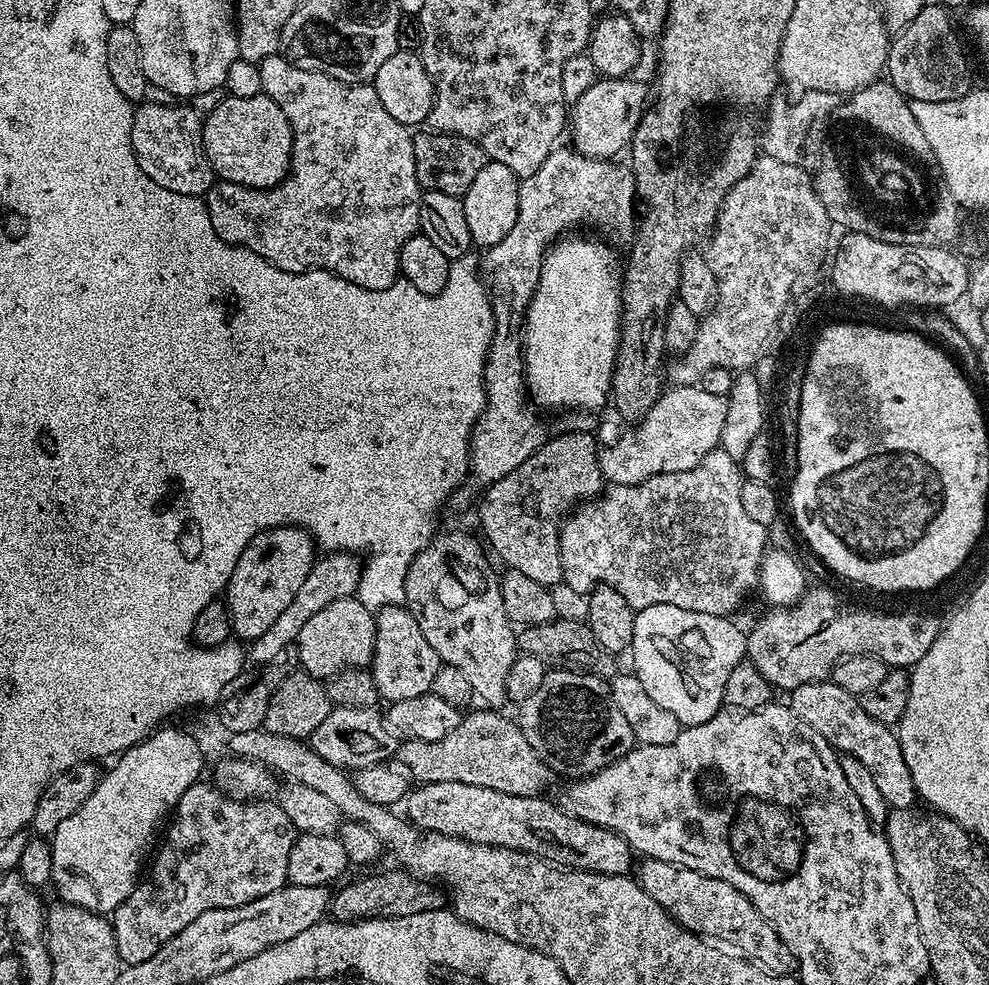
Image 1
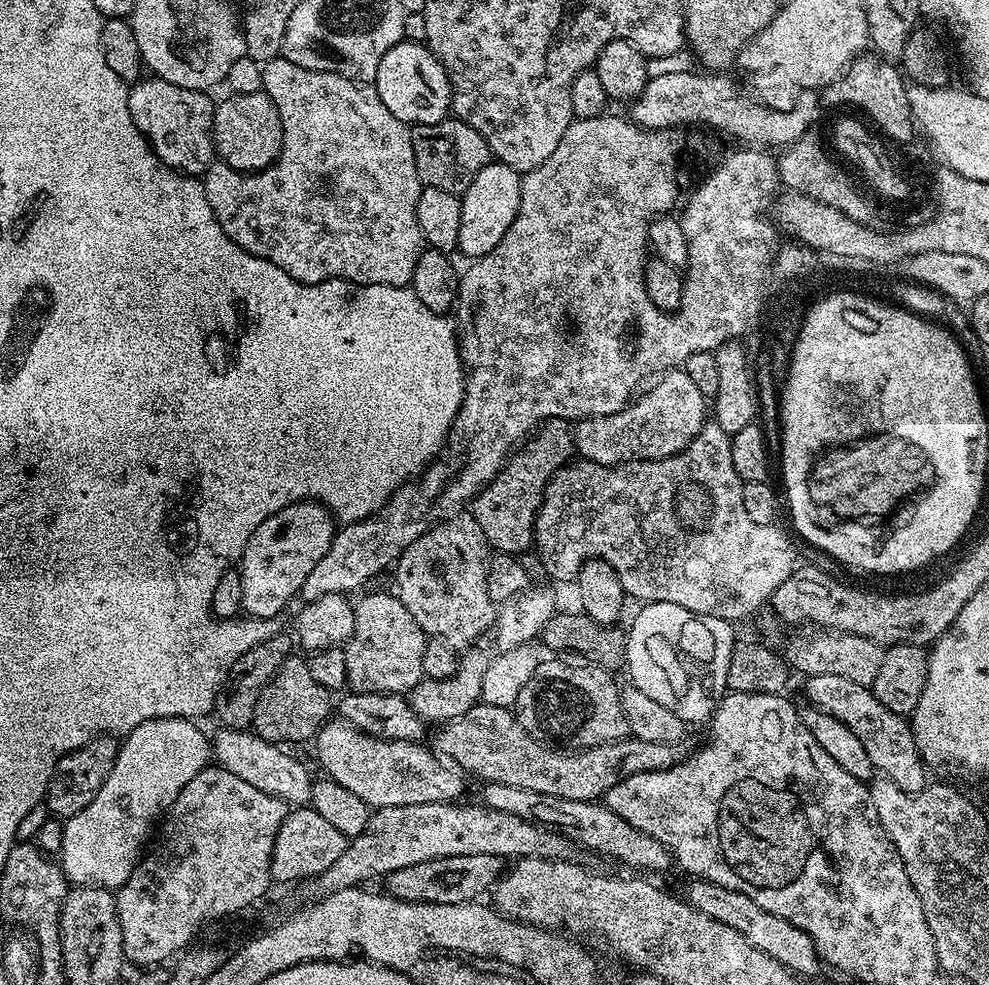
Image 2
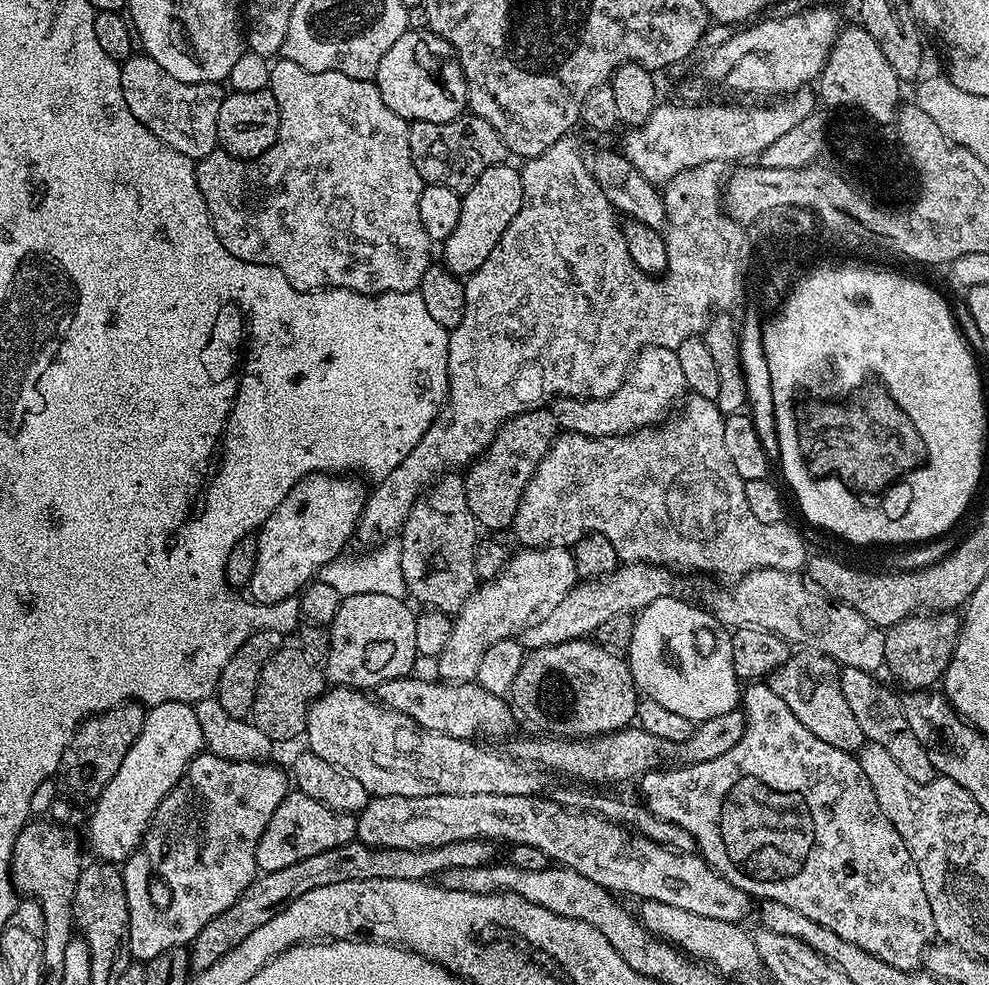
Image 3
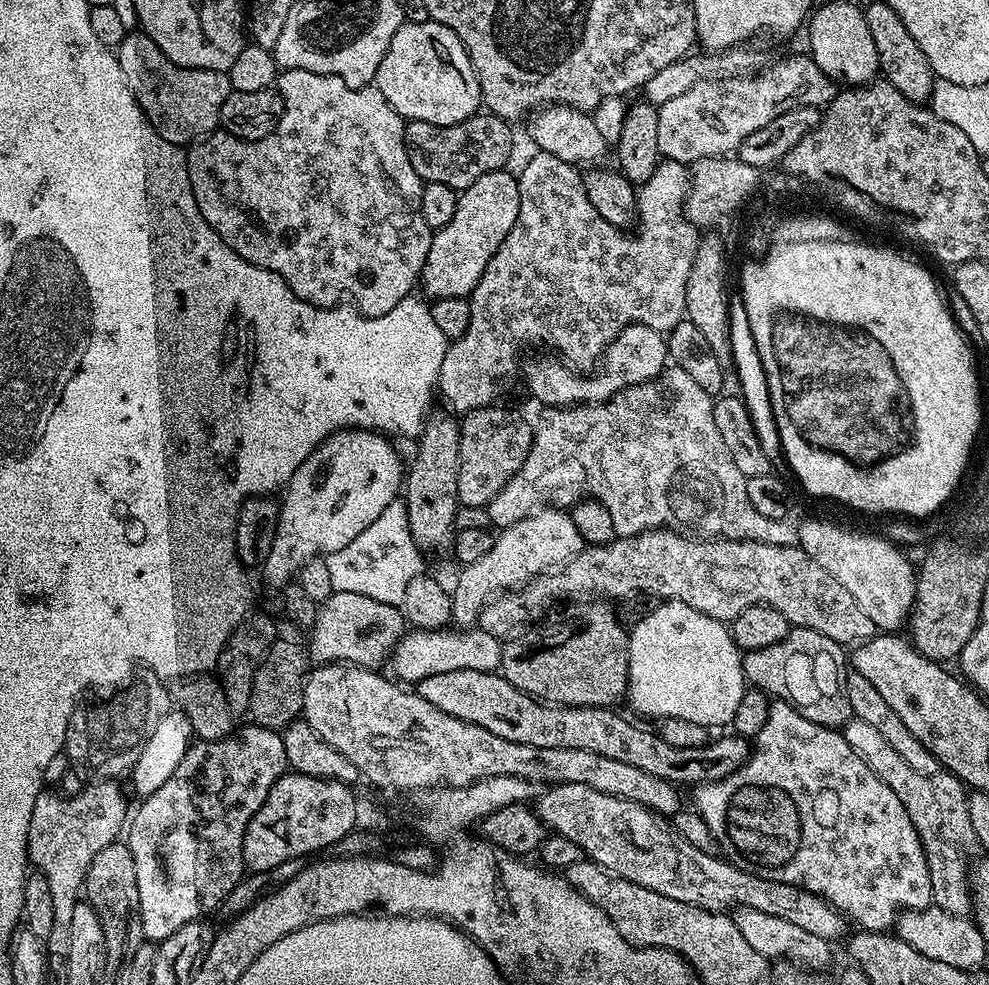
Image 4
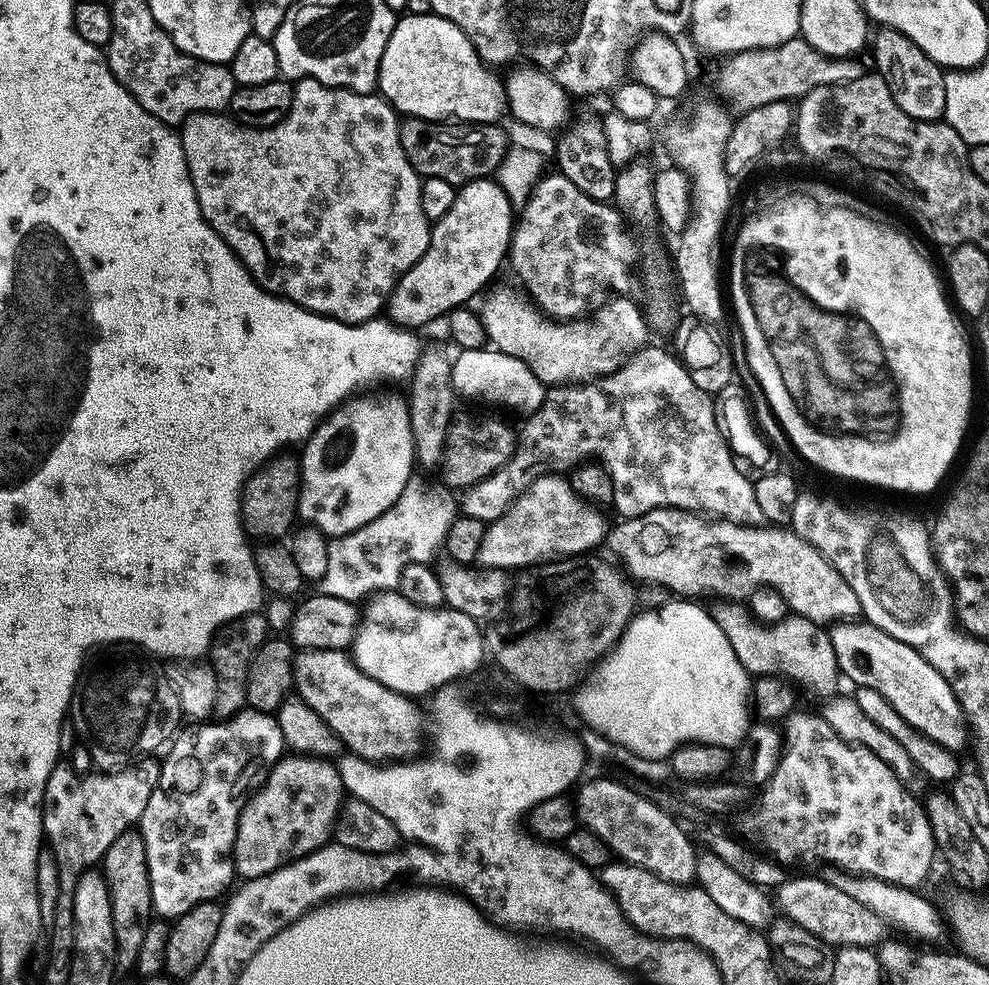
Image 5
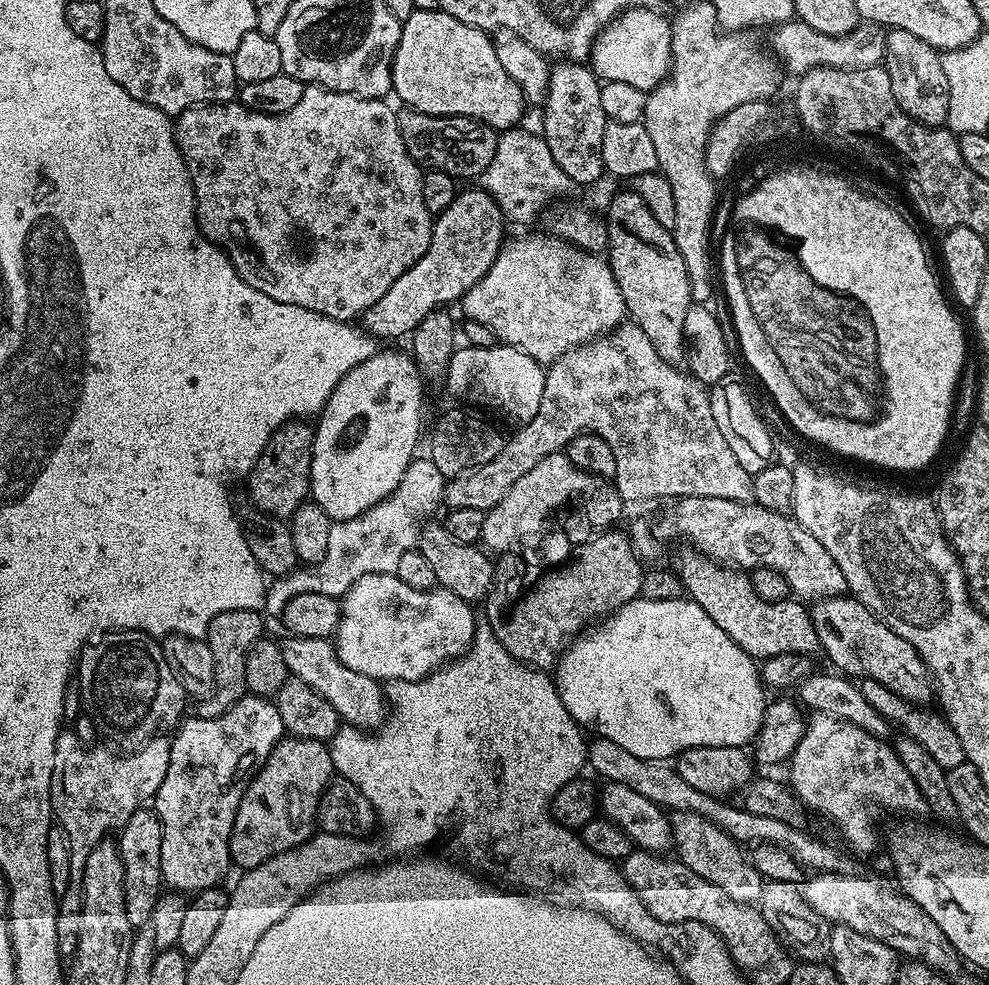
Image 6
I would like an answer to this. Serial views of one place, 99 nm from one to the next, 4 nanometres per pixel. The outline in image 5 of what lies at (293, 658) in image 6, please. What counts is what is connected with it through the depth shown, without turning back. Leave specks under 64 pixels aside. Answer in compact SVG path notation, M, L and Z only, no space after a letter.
M300 650L293 662L295 691L338 734L345 749L374 764L412 762L424 748L424 716L415 699L403 696L382 682L374 682L357 666L347 651Z

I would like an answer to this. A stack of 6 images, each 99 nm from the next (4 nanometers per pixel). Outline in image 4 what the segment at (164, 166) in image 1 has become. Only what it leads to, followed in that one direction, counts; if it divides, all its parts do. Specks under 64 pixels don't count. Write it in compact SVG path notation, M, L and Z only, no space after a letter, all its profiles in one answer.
M135 31L125 35L118 55L122 74L126 74L126 82L154 130L166 142L181 146L211 136L220 128L222 102L233 92L227 72L178 66L158 50L144 31Z

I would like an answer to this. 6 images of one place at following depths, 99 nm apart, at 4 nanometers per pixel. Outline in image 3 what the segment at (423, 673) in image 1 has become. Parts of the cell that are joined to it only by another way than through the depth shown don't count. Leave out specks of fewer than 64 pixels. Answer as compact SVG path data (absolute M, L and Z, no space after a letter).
M385 594L345 596L328 628L330 646L322 671L333 685L357 690L375 690L382 682L399 676L411 676L418 661L414 626L417 613L411 612L403 599Z

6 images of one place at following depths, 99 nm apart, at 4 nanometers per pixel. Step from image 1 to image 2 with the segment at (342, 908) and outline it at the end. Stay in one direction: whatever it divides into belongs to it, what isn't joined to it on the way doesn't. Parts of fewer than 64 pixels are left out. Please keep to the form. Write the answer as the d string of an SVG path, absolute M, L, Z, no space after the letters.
M466 854L418 862L402 870L394 870L386 877L387 895L419 904L471 904L479 901L484 891L495 889L496 881L506 871L506 860L494 854Z

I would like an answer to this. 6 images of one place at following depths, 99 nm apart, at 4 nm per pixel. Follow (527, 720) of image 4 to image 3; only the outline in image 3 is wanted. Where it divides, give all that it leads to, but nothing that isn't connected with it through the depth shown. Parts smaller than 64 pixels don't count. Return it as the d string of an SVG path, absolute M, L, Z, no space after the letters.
M399 676L390 682L382 682L374 690L375 699L385 708L393 708L410 717L420 728L459 740L472 740L475 732L481 732L484 736L513 735L511 732L516 728L518 716L505 697L490 694L490 690L478 682L454 684L436 678L419 680L418 676Z

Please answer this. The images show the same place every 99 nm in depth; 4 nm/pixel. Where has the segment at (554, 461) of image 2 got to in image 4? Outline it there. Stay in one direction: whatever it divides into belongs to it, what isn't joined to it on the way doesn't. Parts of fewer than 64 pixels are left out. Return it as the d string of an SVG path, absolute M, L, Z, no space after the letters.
M501 406L479 408L459 421L460 465L458 466L458 498L461 505L485 508L504 486L522 470L522 462L530 454L533 425L516 412Z

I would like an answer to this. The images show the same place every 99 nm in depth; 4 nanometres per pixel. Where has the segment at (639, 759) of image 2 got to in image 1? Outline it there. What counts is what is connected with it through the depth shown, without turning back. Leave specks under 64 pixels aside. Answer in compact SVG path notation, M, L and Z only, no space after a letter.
M500 710L483 711L469 711L460 719L458 726L454 726L446 738L438 738L438 742L404 740L397 752L395 749L395 763L420 784L466 782L470 786L502 790L502 794L541 795L545 791L543 788L550 787L554 781L550 766L546 766L546 762L538 758L534 746L526 742L526 734L522 734L515 719L507 720Z

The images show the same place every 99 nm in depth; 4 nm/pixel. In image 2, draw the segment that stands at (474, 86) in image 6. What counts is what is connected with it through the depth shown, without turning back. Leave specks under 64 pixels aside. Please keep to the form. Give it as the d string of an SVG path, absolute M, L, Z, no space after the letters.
M401 40L390 46L378 62L378 74L374 81L378 98L386 105L386 110L394 114L403 124L437 124L449 119L452 107L452 83L442 62L419 40Z

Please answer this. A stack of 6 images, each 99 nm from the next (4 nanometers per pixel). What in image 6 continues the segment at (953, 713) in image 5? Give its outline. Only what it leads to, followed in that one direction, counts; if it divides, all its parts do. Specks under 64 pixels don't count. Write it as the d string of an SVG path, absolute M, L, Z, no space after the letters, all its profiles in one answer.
M851 594L825 596L824 599L815 601L811 605L810 611L814 622L814 631L818 634L820 648L832 659L833 665L831 664L831 667L833 669L839 670L849 678L878 682L882 686L886 686L886 690L898 694L904 700L910 701L911 704L928 706L931 705L931 700L933 703L934 681L928 674L928 667L924 665L922 658L914 650L914 646L910 646L910 642L906 642L906 638L902 638L897 632L890 630L890 626L886 626L884 620L880 619L879 616L875 616L855 596Z

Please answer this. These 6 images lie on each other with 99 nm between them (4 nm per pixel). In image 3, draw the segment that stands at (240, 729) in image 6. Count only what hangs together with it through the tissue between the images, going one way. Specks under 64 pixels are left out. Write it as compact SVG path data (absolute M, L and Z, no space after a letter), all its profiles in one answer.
M205 750L193 758L170 794L162 798L140 847L122 864L126 906L130 910L128 954L133 961L147 962L166 954L166 950L191 945L202 926L234 906L256 879L256 851L262 830L266 830L266 822L270 822L274 810L282 806L290 791L289 773L268 763L227 760Z

